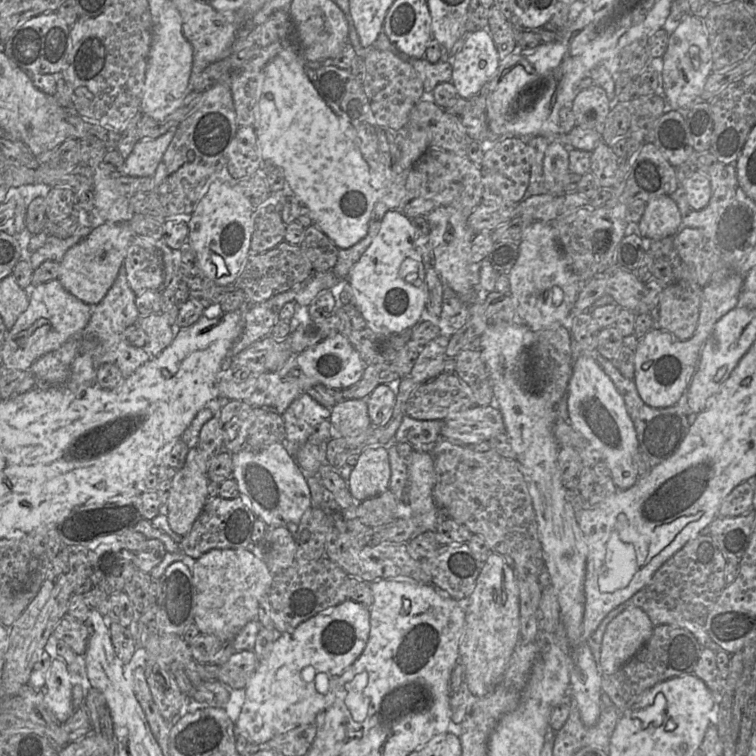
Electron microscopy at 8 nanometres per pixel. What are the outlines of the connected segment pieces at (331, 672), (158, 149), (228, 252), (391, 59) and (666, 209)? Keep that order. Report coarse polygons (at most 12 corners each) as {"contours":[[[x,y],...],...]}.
{"contours":[[[349,599],[282,633],[245,687],[235,735],[315,723],[363,653]],[[175,131],[139,140],[119,168],[153,177]],[[213,181],[187,222],[200,270],[234,282],[249,256],[254,208]],[[366,49],[362,86],[376,123],[403,130],[424,93],[413,66]],[[670,196],[650,200],[637,224],[646,240],[674,237],[681,213]]]}

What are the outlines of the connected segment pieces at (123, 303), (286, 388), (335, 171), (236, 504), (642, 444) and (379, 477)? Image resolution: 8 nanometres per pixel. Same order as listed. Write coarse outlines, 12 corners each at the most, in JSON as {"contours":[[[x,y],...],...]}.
{"contours":[[[123,265],[83,331],[124,378],[152,357],[125,339],[140,313]],[[336,332],[278,371],[218,380],[218,395],[283,415],[311,385],[355,385],[366,365]],[[264,68],[259,157],[338,249],[377,201],[368,163],[306,75]],[[241,496],[208,499],[179,543],[197,560],[248,549],[257,516]],[[597,352],[594,359],[623,397],[639,451],[666,461],[697,414],[687,405],[648,406],[633,379]],[[387,449],[360,453],[346,483],[361,502],[388,490]]]}

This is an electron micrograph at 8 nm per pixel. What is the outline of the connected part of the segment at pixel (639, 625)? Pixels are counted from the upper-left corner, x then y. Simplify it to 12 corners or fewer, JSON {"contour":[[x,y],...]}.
{"contour":[[638,607],[617,614],[603,635],[600,668],[615,673],[649,639]]}

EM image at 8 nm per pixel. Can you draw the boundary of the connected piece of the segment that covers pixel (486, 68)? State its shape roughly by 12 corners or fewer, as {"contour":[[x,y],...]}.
{"contour":[[487,29],[464,34],[451,58],[460,98],[483,93],[499,64]]}

